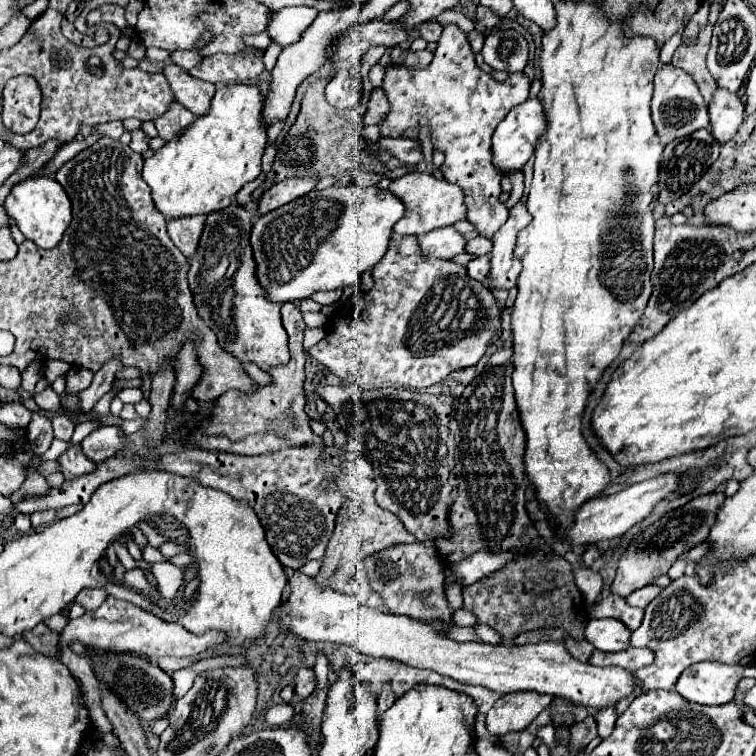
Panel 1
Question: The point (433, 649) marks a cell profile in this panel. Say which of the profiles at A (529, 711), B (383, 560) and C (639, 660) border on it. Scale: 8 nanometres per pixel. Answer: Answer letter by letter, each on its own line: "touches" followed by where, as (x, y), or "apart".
A: touches (531, 691)
B: touches (413, 618)
C: touches (614, 665)

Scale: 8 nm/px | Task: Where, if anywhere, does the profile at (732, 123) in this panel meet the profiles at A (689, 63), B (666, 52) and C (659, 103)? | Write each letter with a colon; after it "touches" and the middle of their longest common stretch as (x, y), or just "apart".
A: touches (713, 96)
B: apart
C: touches (708, 116)

